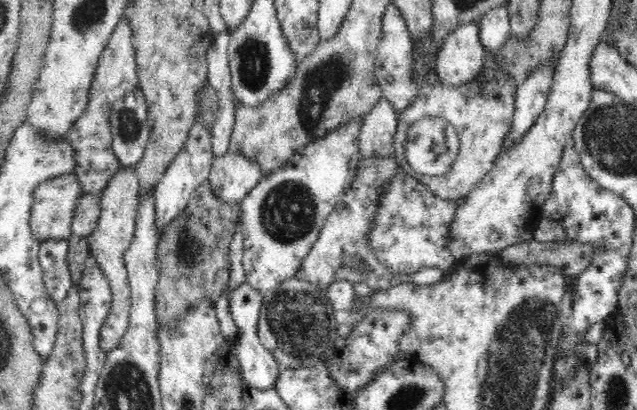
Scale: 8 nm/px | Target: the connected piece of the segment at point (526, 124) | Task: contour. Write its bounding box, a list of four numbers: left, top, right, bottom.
[501,66,556,152]

